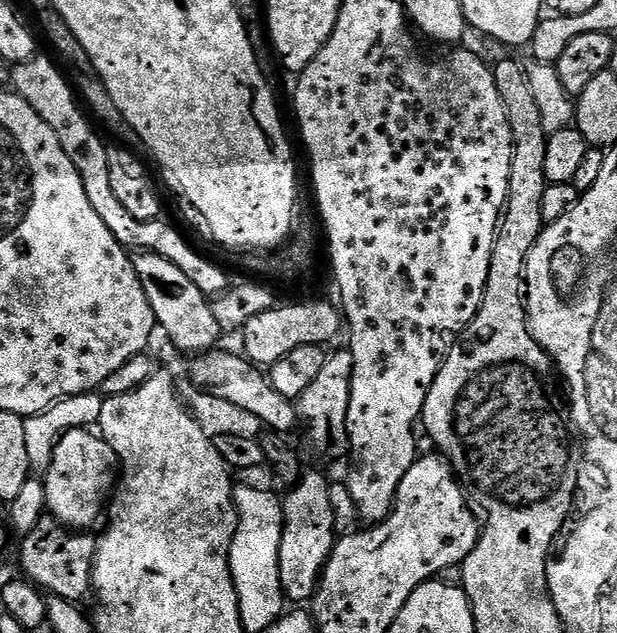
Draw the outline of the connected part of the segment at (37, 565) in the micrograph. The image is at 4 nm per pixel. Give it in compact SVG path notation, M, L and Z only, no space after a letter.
M51 516L41 518L29 534L23 535L21 541L24 542L20 546L20 566L24 569L23 577L39 586L41 591L58 598L65 598L66 601L73 604L79 603L81 601L79 598L89 597L92 589L92 565L96 559L97 544L97 539L91 538L90 534L88 532L73 532L59 524Z

